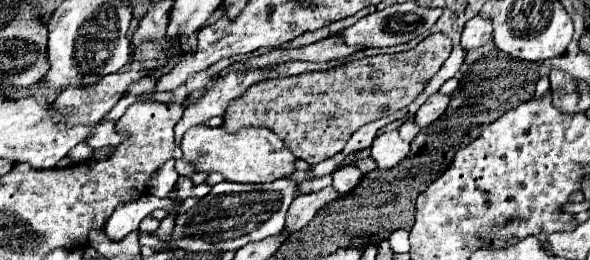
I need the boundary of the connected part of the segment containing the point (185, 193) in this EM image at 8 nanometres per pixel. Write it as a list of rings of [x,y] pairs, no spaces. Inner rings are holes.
[[[179,175],[177,183],[175,183],[175,189],[173,189],[177,201],[185,201],[185,199],[189,199],[189,197],[199,197],[199,199],[201,199],[201,197],[205,197],[209,191],[211,191],[211,187],[209,187],[207,183],[203,183],[203,185],[193,185],[191,179],[189,179],[189,177],[183,177],[183,175]]]

